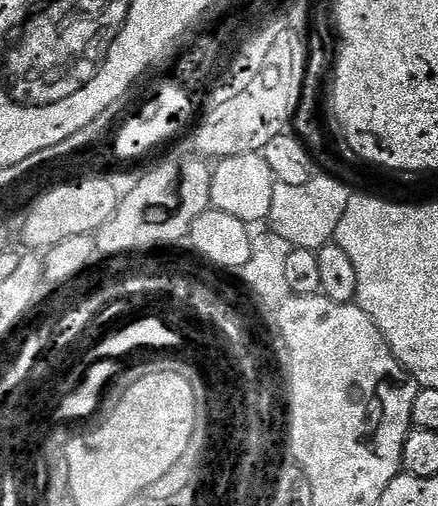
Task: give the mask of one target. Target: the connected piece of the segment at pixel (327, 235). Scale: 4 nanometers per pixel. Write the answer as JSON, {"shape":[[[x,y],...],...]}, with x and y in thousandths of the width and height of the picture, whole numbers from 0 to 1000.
{"shape":[[[724,344],[687,368],[660,368],[632,360],[610,435],[614,443],[623,441],[621,458],[669,482],[671,492],[721,494],[767,468],[774,431],[783,431],[799,393],[801,377],[797,379],[795,368],[760,348]]]}

